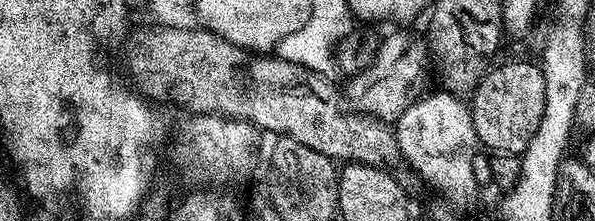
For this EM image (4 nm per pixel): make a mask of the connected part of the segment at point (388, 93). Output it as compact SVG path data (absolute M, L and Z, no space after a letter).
M398 28L395 34L381 39L376 60L364 72L353 75L349 79L348 101L355 110L369 116L379 118L382 122L397 123L398 117L413 102L427 93L426 85L430 82L430 66L432 55L427 39L417 38L409 34L409 29Z

